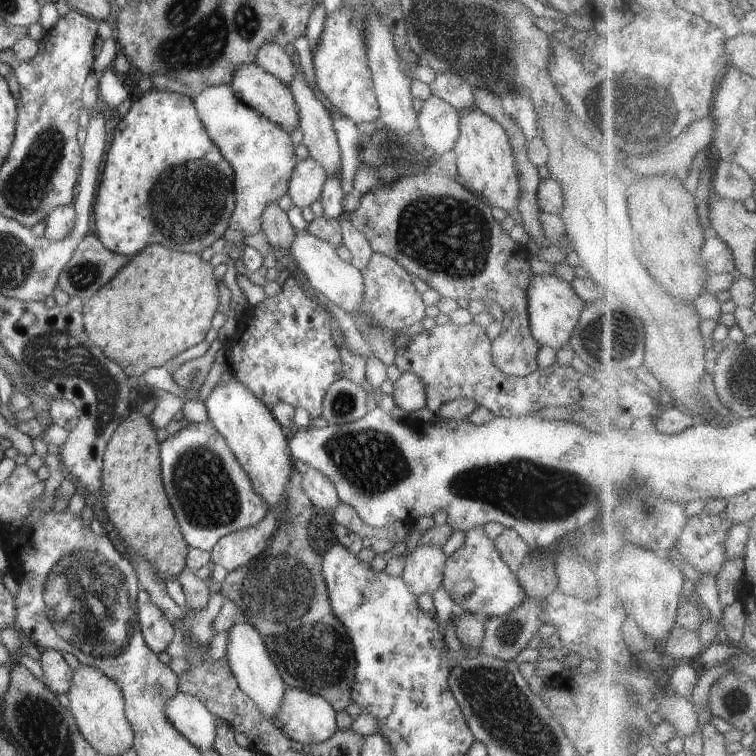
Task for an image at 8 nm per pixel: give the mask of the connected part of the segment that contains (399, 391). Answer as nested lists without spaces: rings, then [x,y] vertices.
[[[412,373],[401,374],[400,378],[394,382],[394,390],[391,395],[398,408],[408,416],[426,406],[424,383]]]

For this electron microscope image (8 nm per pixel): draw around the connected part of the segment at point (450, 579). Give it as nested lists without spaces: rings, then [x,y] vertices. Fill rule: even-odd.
[[[483,526],[470,528],[466,532],[464,544],[448,558],[446,557],[443,574],[444,589],[451,595],[456,607],[479,617],[483,622],[489,618],[508,614],[510,610],[514,610],[516,606],[524,604],[529,599],[516,575],[498,554],[494,540],[488,538],[484,532]],[[460,582],[472,582],[474,590],[466,594],[460,592],[458,590]]]

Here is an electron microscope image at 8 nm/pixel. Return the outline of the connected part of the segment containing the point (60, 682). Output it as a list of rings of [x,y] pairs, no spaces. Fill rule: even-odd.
[[[41,650],[40,664],[44,673],[44,684],[56,694],[68,692],[73,677],[73,668],[66,663],[57,650]]]

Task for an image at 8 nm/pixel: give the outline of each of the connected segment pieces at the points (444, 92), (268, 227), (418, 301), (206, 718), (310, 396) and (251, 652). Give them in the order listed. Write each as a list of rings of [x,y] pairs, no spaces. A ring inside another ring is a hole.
[[[438,72],[430,84],[432,95],[445,100],[458,112],[464,108],[474,108],[474,93],[468,82],[464,82],[456,72]]]
[[[278,202],[268,204],[260,219],[262,232],[270,246],[276,250],[282,248],[290,256],[297,230],[290,224],[288,215],[280,208]]]
[[[373,253],[370,262],[360,272],[364,279],[364,300],[360,312],[366,314],[368,322],[374,322],[394,332],[405,332],[412,324],[422,322],[425,317],[422,294],[414,288],[413,276],[410,276],[394,258]]]
[[[178,691],[166,702],[166,718],[201,753],[214,748],[216,717],[194,696]]]
[[[286,274],[281,288],[282,292],[278,296],[266,297],[254,308],[248,306],[244,310],[237,324],[238,333],[234,338],[228,338],[223,347],[230,352],[230,371],[238,382],[252,390],[252,394],[255,394],[268,410],[272,410],[278,402],[286,402],[295,409],[304,408],[311,419],[322,417],[322,402],[327,390],[344,374],[344,364],[340,360],[339,348],[331,332],[331,313],[314,302],[292,276]]]
[[[240,612],[236,624],[230,626],[228,634],[225,657],[232,674],[236,676],[240,690],[258,706],[258,710],[266,718],[276,720],[276,710],[280,710],[280,704],[284,702],[284,694],[288,686],[280,676],[278,667],[274,666],[274,662],[268,656],[268,649],[260,632],[256,630],[256,626],[252,626],[252,622],[248,622],[248,618],[244,618],[244,612]]]

